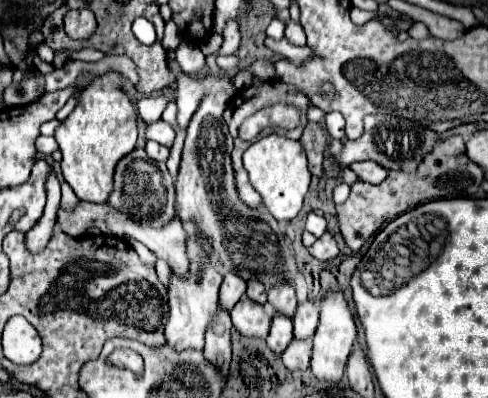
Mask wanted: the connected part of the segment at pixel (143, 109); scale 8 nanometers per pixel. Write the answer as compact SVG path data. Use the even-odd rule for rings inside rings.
M146 96L146 98L136 100L136 110L144 122L152 122L162 116L166 104L168 104L168 96L158 96L158 98Z

